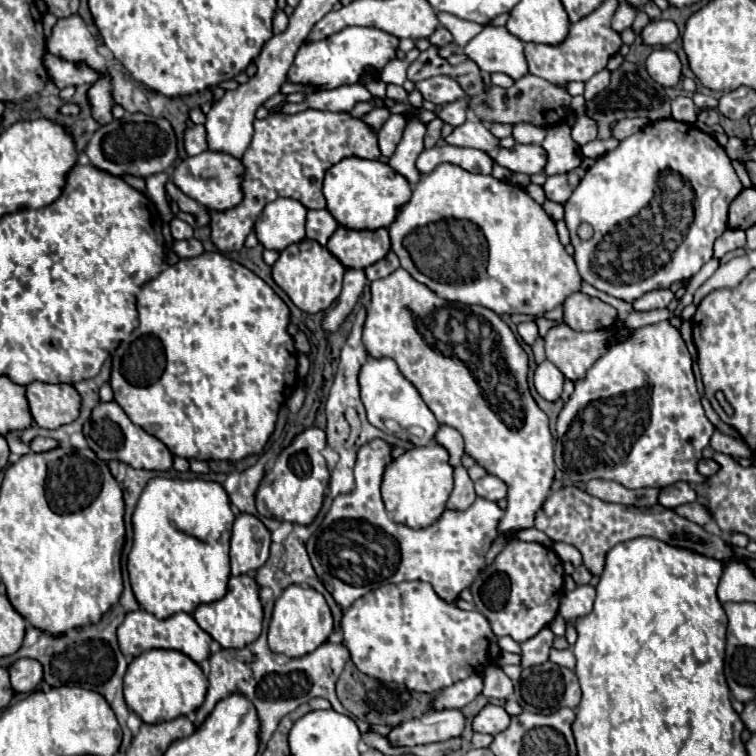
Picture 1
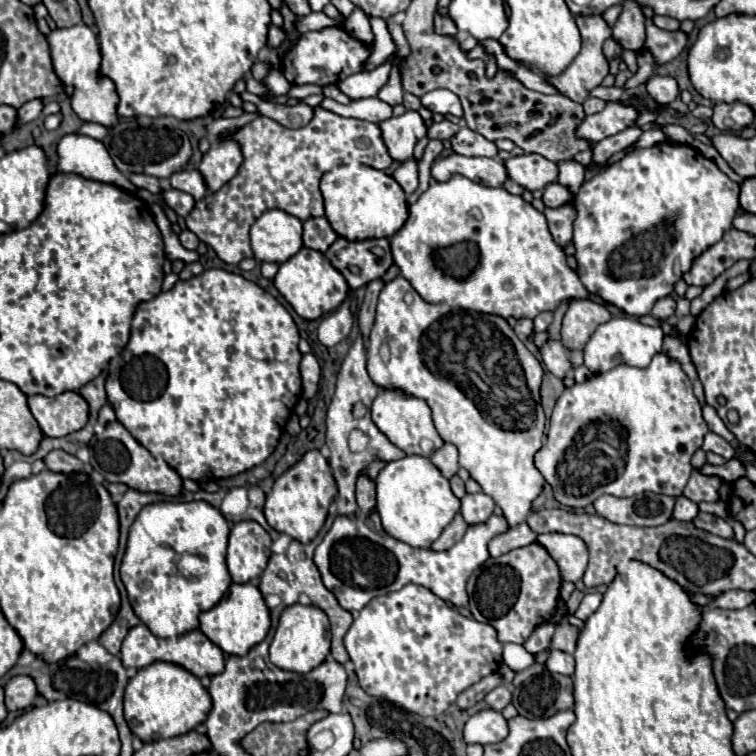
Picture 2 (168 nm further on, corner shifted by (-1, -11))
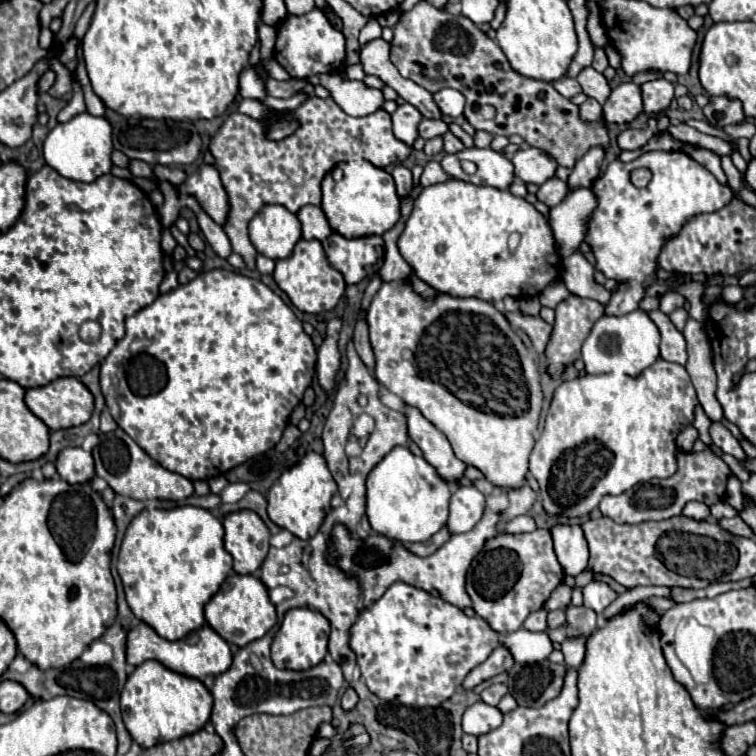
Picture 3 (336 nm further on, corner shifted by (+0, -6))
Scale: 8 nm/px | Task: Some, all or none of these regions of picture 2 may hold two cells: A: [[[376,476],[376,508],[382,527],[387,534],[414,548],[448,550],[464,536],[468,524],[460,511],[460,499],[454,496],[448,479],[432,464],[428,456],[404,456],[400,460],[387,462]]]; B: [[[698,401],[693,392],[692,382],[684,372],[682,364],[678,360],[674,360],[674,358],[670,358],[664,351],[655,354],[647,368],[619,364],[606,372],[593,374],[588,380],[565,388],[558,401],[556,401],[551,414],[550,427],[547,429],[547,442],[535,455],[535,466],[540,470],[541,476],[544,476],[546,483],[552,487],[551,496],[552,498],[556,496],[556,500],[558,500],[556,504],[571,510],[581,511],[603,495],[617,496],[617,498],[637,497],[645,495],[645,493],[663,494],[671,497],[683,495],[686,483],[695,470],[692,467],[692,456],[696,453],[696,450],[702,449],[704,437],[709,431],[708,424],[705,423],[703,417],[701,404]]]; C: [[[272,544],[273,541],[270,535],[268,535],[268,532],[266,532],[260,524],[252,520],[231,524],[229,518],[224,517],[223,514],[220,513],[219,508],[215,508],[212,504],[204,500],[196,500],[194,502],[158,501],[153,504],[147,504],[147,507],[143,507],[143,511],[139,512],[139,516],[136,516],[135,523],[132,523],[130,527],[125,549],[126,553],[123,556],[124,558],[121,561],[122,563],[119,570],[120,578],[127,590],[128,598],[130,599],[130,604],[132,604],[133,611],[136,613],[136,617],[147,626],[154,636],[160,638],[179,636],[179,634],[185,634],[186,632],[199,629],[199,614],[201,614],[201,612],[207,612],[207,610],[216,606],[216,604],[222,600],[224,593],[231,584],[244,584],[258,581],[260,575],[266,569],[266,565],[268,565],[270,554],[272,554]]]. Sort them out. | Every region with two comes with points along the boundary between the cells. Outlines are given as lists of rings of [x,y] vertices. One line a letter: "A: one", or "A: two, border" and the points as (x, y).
A: two, border (459, 511), (443, 528), (430, 546)
B: one
C: two, border (232, 524), (226, 546), (226, 566), (230, 579), (233, 582)

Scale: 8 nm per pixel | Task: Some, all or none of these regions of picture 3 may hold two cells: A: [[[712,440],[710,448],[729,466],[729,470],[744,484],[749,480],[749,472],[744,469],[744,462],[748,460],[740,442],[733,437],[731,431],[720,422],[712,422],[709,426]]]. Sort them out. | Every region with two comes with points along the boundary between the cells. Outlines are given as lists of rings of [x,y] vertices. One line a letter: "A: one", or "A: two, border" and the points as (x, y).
A: two, border (712, 444), (714, 443), (724, 452), (732, 454), (742, 464)

